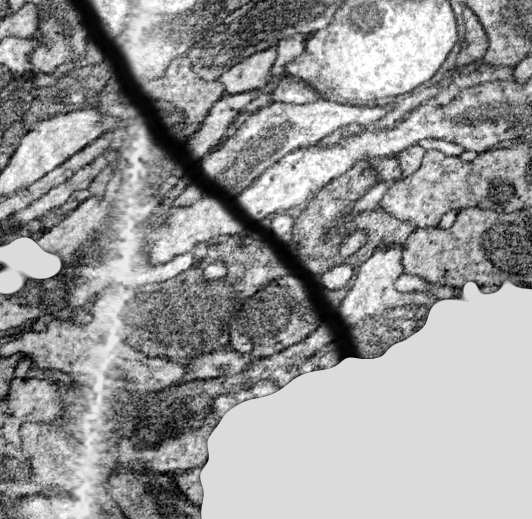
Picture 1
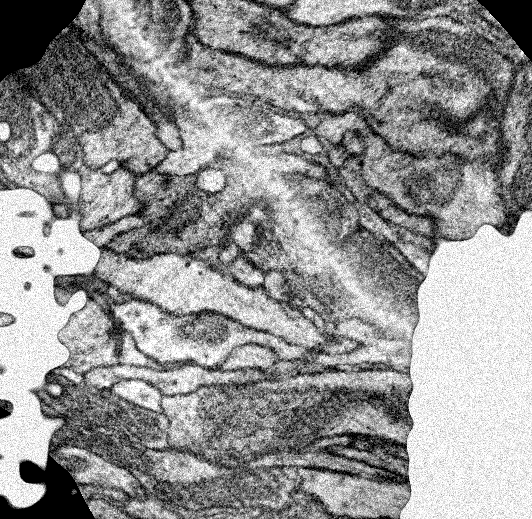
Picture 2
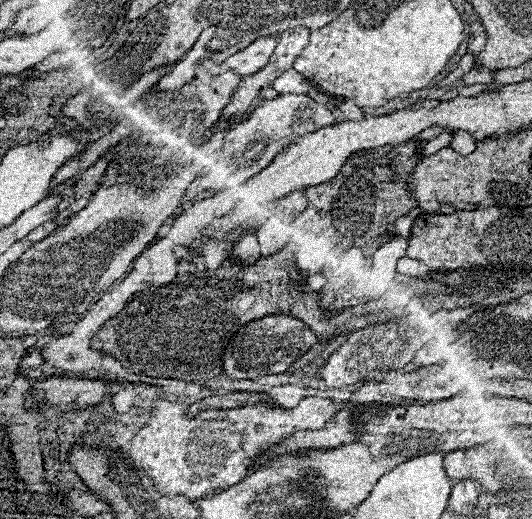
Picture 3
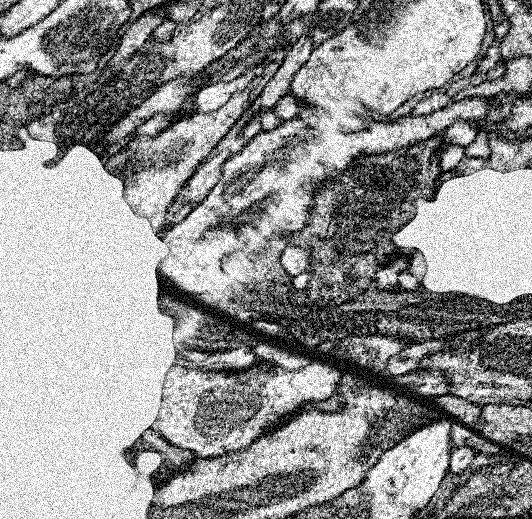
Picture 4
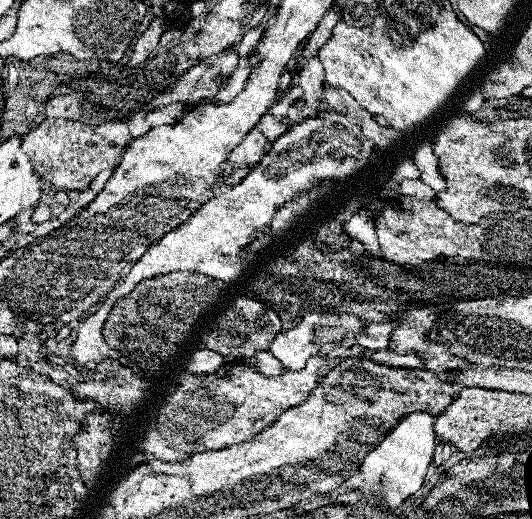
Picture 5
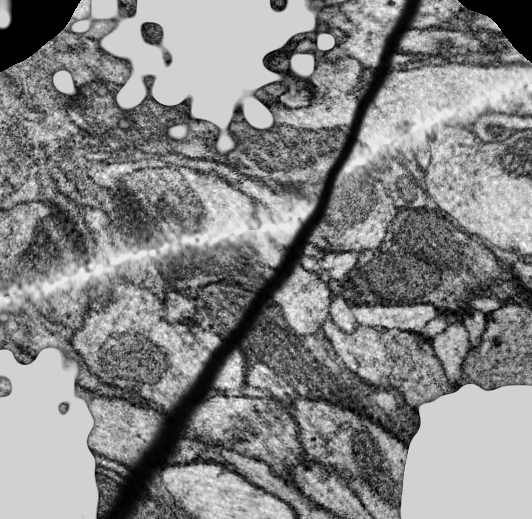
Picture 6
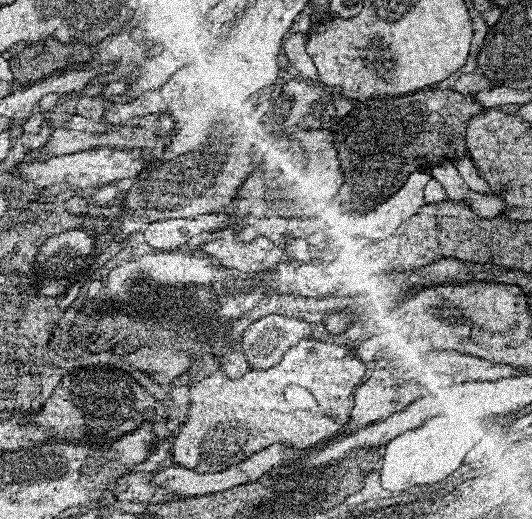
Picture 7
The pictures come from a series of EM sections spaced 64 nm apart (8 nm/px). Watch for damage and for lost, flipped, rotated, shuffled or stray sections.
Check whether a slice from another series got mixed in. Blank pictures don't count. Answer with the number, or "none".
none

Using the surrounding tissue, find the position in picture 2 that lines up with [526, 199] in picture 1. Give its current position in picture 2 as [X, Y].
[52, 129]

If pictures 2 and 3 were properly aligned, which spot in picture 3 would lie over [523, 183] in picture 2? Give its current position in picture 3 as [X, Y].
[150, 516]

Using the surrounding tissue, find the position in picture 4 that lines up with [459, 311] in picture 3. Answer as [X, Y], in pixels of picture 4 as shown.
[471, 332]

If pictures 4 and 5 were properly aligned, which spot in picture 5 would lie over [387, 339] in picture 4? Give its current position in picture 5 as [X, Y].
[367, 313]

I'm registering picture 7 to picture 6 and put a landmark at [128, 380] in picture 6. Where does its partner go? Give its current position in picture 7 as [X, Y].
[232, 461]

